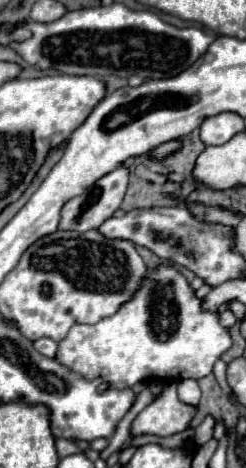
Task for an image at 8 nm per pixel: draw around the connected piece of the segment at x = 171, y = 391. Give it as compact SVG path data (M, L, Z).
M167 380L161 396L153 400L133 422L131 436L153 434L153 436L171 436L189 428L195 418L197 408L179 400L177 382Z

